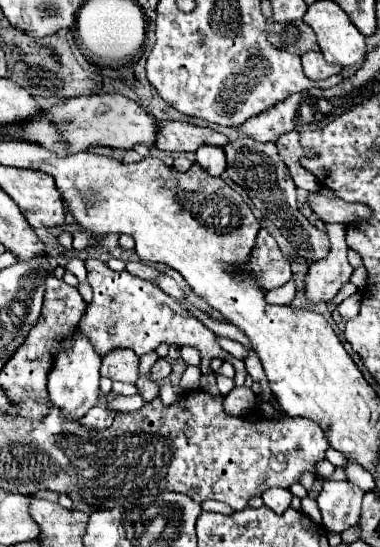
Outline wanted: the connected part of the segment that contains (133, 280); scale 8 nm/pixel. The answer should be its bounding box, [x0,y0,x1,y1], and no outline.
[79,259,245,385]

